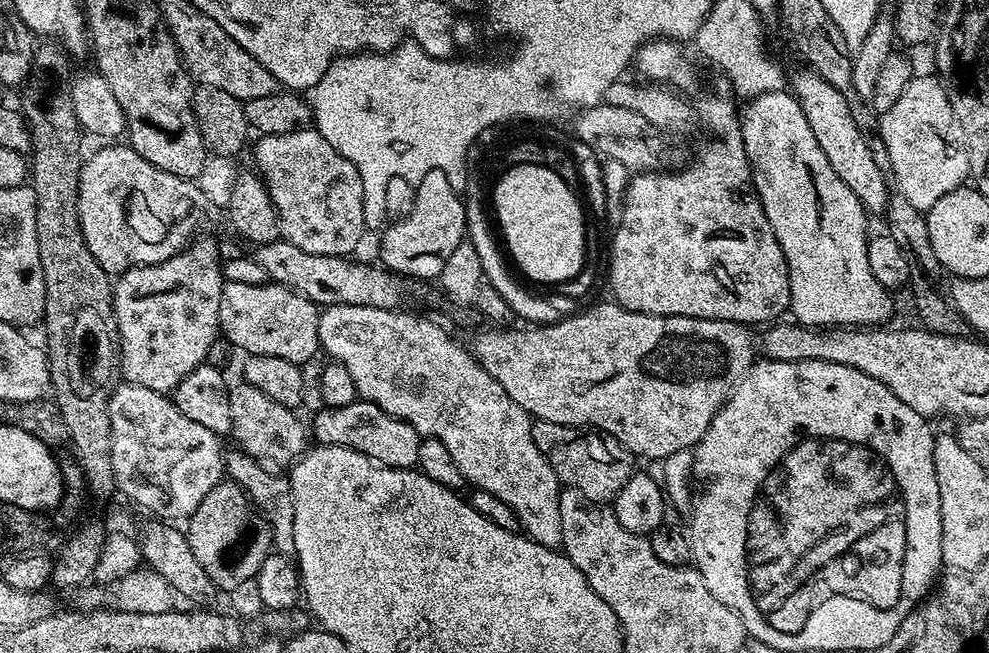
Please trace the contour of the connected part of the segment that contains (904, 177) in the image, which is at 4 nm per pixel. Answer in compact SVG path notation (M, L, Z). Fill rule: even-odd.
M917 75L906 86L902 98L898 98L898 102L894 102L894 106L890 106L890 110L886 110L878 120L878 134L886 142L892 163L890 172L891 175L896 175L899 195L904 196L910 206L921 210L932 208L938 198L961 187L967 181L964 179L969 179L970 176L968 144L964 140L962 126L950 106L943 83L935 75L932 76Z

